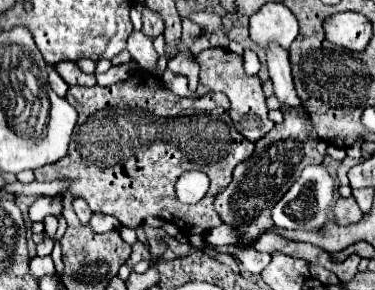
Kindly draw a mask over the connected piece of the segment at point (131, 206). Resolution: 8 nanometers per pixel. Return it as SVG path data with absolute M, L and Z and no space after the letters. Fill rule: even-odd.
M134 70L126 80L112 86L70 86L66 100L78 110L78 124L72 134L70 152L60 162L42 166L34 172L36 180L68 180L72 198L84 198L92 212L102 212L116 216L122 226L136 230L142 226L146 216L160 216L180 228L182 234L206 234L220 226L220 218L212 206L214 196L224 190L232 180L232 170L244 162L252 152L254 144L248 142L230 120L230 102L224 94L212 92L200 98L178 98L172 92L156 92L154 88L164 88L164 84L150 72ZM160 98L164 102L162 114L148 114L148 100ZM184 170L202 170L210 178L210 190L206 198L198 204L182 204L176 198L174 184Z

